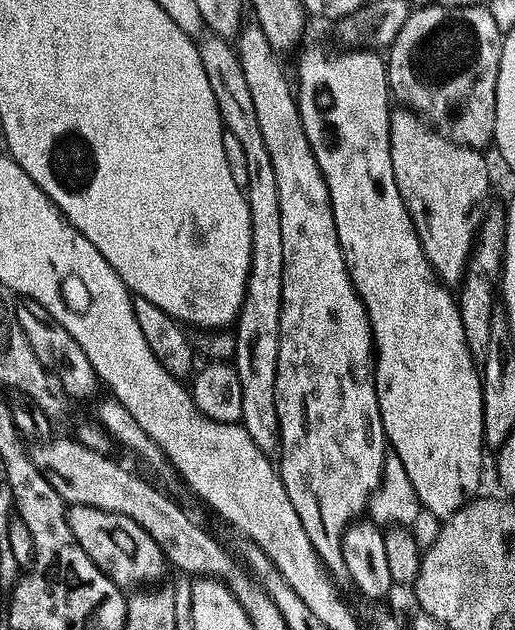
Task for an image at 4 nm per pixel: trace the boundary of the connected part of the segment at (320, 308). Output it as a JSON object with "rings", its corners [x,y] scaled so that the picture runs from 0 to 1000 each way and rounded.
{"rings":[[[487,35],[474,43],[472,49],[464,52],[460,59],[460,81],[466,98],[472,100],[472,108],[476,114],[478,129],[483,130],[483,143],[489,144],[493,173],[499,175],[499,189],[507,197],[507,211],[511,219],[515,219],[517,237],[522,238],[522,248],[530,257],[532,275],[538,279],[538,297],[544,303],[544,324],[546,324],[546,379],[553,383],[553,441],[550,443],[550,490],[546,492],[546,562],[542,563],[542,573],[538,575],[538,654],[542,657],[542,697],[546,700],[546,725],[550,724],[550,732],[540,732],[538,741],[542,744],[542,754],[550,757],[550,770],[553,778],[561,784],[561,797],[569,797],[569,810],[577,810],[577,822],[584,822],[584,835],[592,835],[592,848],[600,848],[600,854],[608,860],[608,867],[619,876],[619,884],[627,890],[635,906],[643,911],[672,910],[674,900],[670,898],[670,879],[666,878],[666,849],[674,846],[674,840],[682,837],[683,832],[691,830],[699,824],[697,819],[715,811],[720,803],[720,792],[724,784],[740,771],[744,763],[744,748],[748,746],[748,733],[755,722],[755,700],[748,683],[744,681],[744,665],[740,663],[740,651],[736,649],[736,627],[732,625],[732,613],[728,611],[728,575],[732,570],[732,560],[728,556],[728,529],[720,525],[720,506],[713,497],[713,489],[705,483],[705,476],[697,471],[697,462],[689,457],[689,449],[682,440],[682,430],[674,421],[674,406],[666,402],[666,386],[658,376],[658,367],[654,365],[654,352],[650,351],[650,335],[643,325],[643,310],[639,308],[639,295],[635,294],[635,284],[627,281],[627,271],[623,263],[616,257],[616,251],[608,244],[608,238],[600,232],[600,219],[592,213],[592,200],[584,194],[584,181],[581,179],[581,162],[575,148],[569,144],[569,133],[557,129],[557,114],[550,110],[550,102],[546,97],[544,84],[530,79],[530,73],[522,73],[522,60],[515,60],[515,48],[507,48],[501,37]]]}

